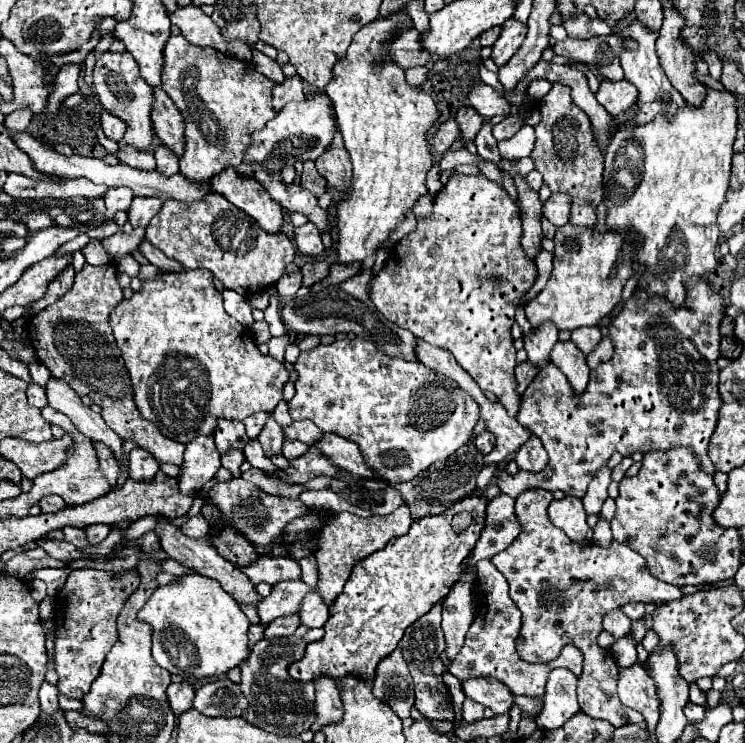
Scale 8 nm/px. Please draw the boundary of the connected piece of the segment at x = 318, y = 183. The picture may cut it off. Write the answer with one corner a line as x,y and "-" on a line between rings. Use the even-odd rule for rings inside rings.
307,161
303,163
303,173
301,173
301,187
311,191
313,195
323,195
325,193
325,179
319,175
319,171
315,169
315,163
313,161

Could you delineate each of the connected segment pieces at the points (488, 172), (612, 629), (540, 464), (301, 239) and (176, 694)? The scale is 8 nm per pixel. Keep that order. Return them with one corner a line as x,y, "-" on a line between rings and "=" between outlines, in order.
486,162
480,165
479,169
489,180
502,184
503,175
497,165
494,163
=
615,609
613,613
607,613
607,615
605,615
603,627
605,627
605,631
609,631
615,639
619,639
619,637
623,637
623,635
629,633
631,619
629,619
621,609
=
531,437
517,453
515,453
515,463
519,465
521,471
529,471
529,473
539,473
541,469
545,469
549,457
541,445
541,441
537,441
537,437
=
305,223
301,227
295,227
295,243
303,255
317,257
325,251
321,241
321,231
313,223
=
181,681
181,683
171,683
167,687
167,697
169,697
169,705
173,709
175,715
181,715
185,711
191,709
191,703
193,703
193,697
195,697
195,691
189,683

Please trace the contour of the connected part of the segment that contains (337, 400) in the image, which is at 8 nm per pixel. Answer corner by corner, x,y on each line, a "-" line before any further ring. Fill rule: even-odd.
363,337
341,339
333,341
331,345
317,345
311,351
303,351
295,361
295,371
297,393
289,401
289,413
293,421
309,419
325,433
335,433
347,441
357,443
369,467
381,473
381,477
391,485
411,481
435,461
453,455
471,439
475,423
479,421
477,401
453,379
435,373
419,361
387,357
381,349

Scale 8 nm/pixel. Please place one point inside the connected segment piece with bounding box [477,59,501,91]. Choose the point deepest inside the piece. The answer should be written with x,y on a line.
490,78

